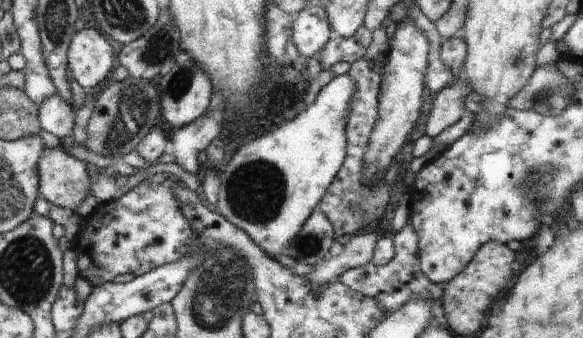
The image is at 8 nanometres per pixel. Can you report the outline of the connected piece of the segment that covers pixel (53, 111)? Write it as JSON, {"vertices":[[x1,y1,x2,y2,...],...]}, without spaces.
{"vertices":[[59,94,50,95,38,105,40,126,59,138,71,136,75,113]]}

